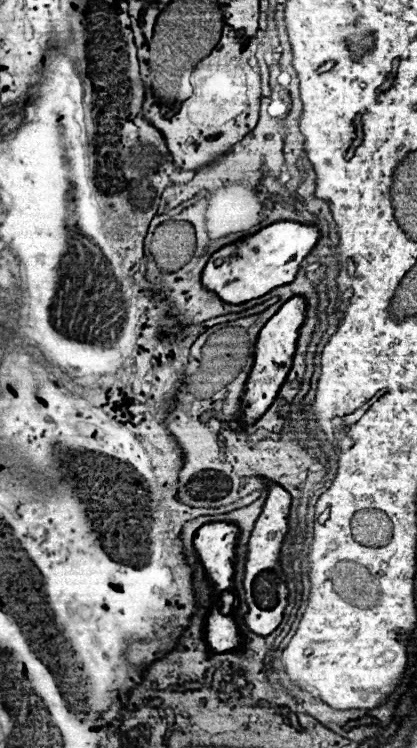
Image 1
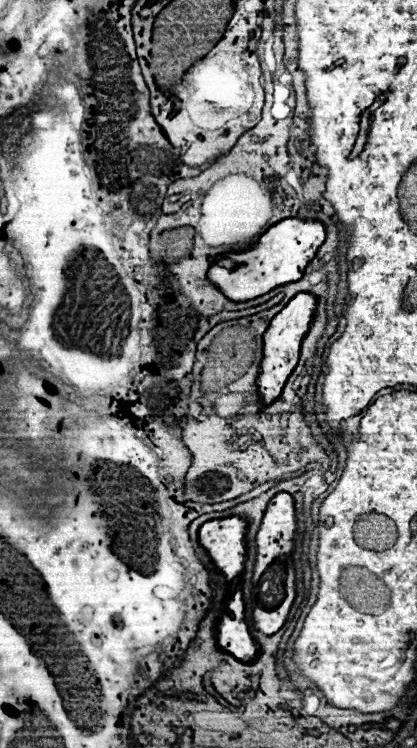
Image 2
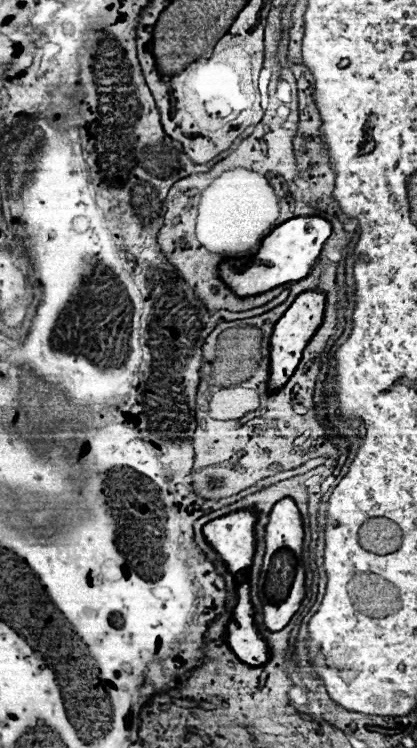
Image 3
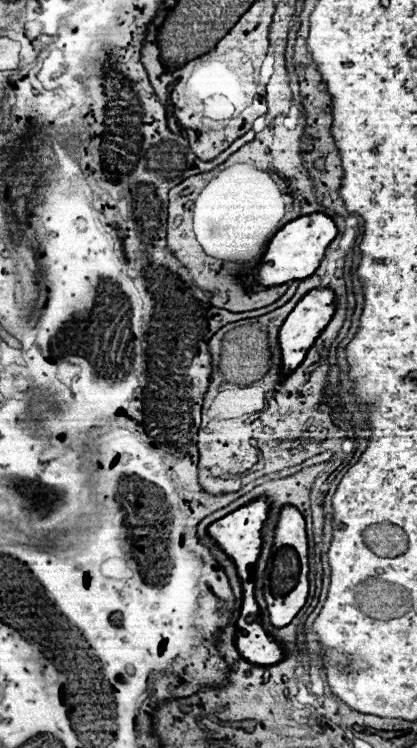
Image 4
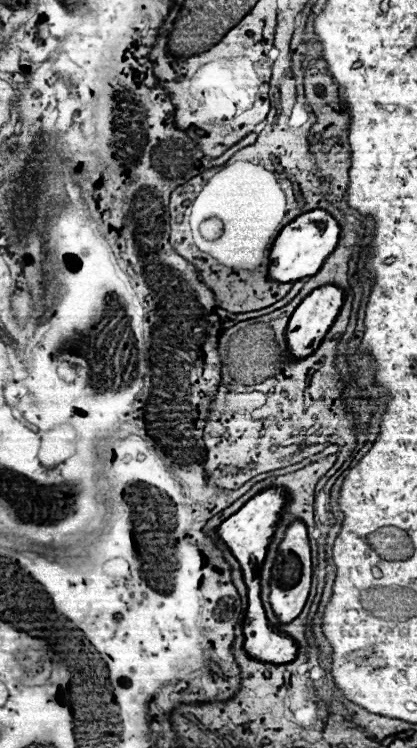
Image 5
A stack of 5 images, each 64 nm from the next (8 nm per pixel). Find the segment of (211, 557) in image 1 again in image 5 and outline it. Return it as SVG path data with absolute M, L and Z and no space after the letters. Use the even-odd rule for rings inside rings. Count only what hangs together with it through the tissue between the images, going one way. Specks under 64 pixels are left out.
M266 488L260 494L256 494L254 498L250 498L236 514L232 514L228 520L224 520L218 528L220 538L228 544L228 548L240 562L244 582L248 589L248 608L244 614L245 617L246 614L252 614L252 610L264 610L260 598L260 578L254 573L254 568L262 566L266 548L276 532L278 520L282 516L286 504L288 504L288 492L284 492L284 488Z

